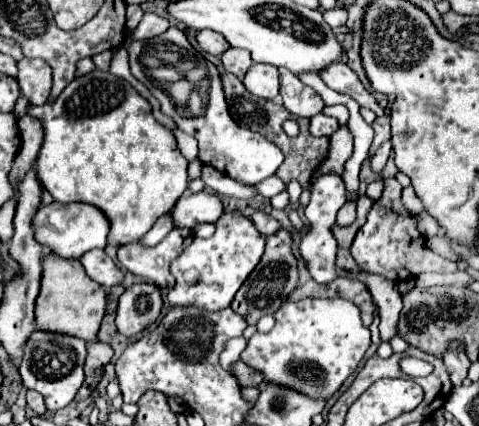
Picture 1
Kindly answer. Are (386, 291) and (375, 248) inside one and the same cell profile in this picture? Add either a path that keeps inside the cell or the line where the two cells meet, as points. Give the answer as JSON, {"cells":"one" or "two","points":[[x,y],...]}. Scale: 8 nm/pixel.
{"cells":"two","points":[[363,271],[371,272],[386,277],[386,280],[391,280],[398,283]]}

